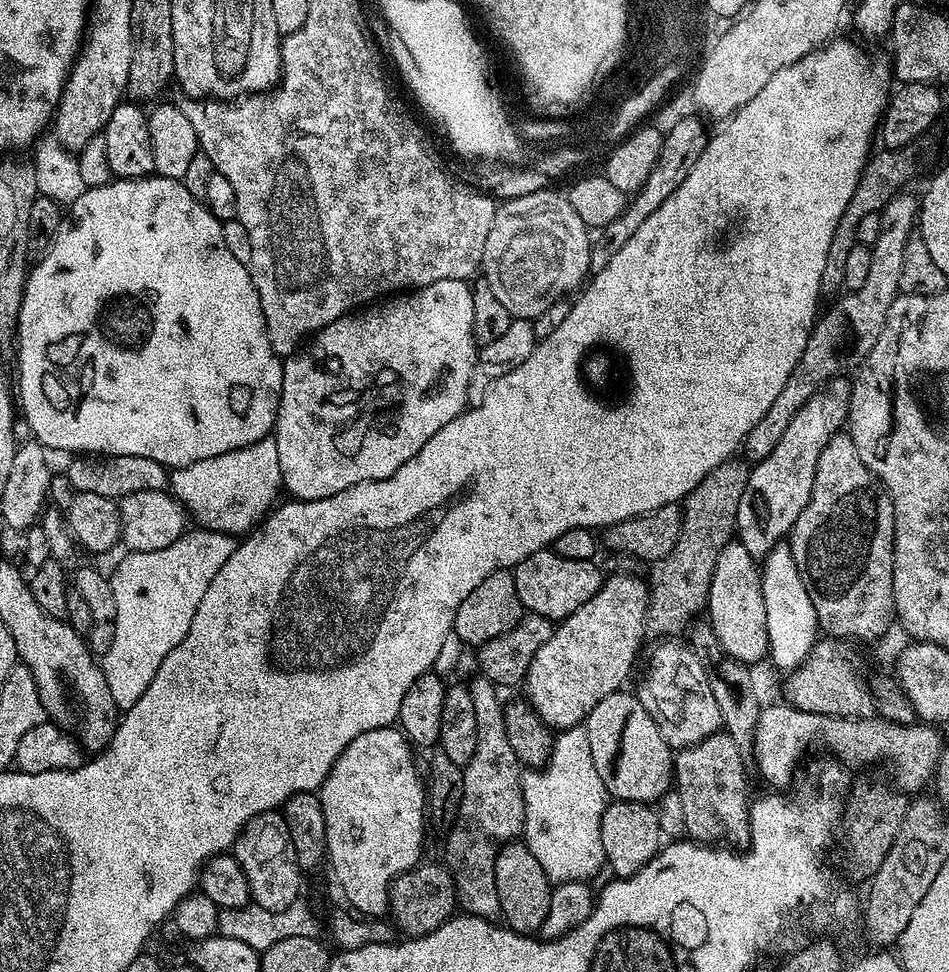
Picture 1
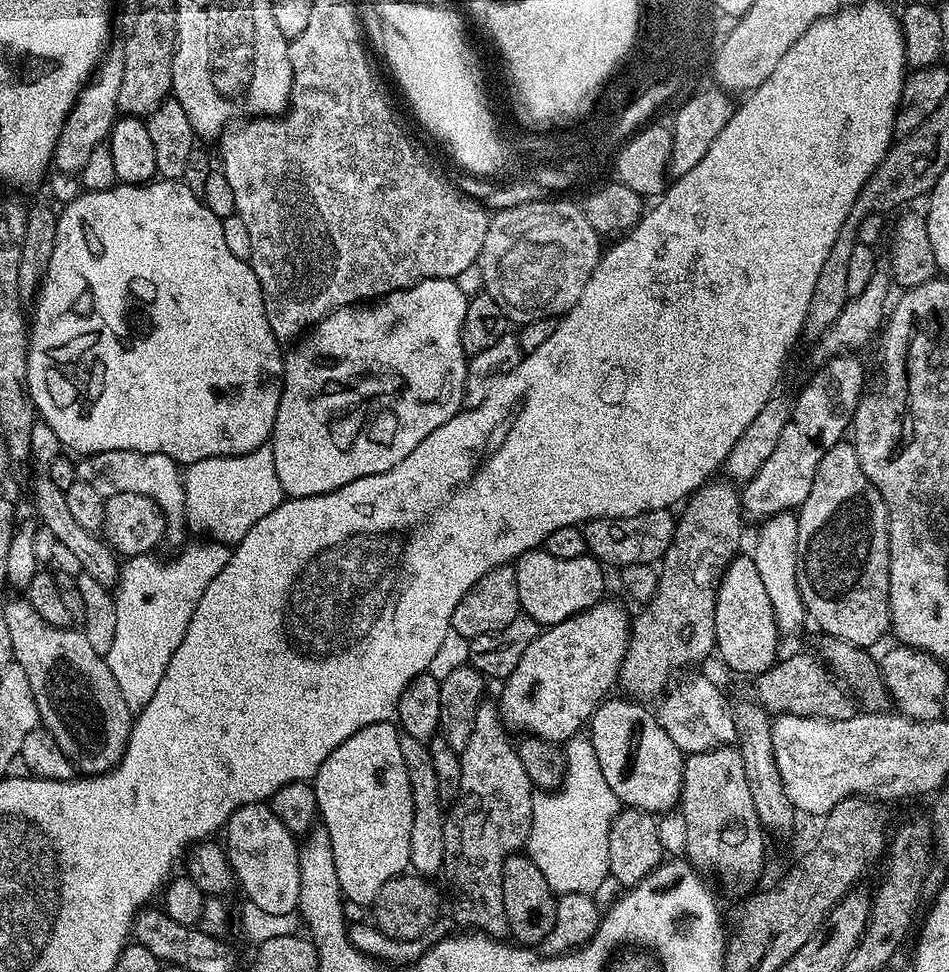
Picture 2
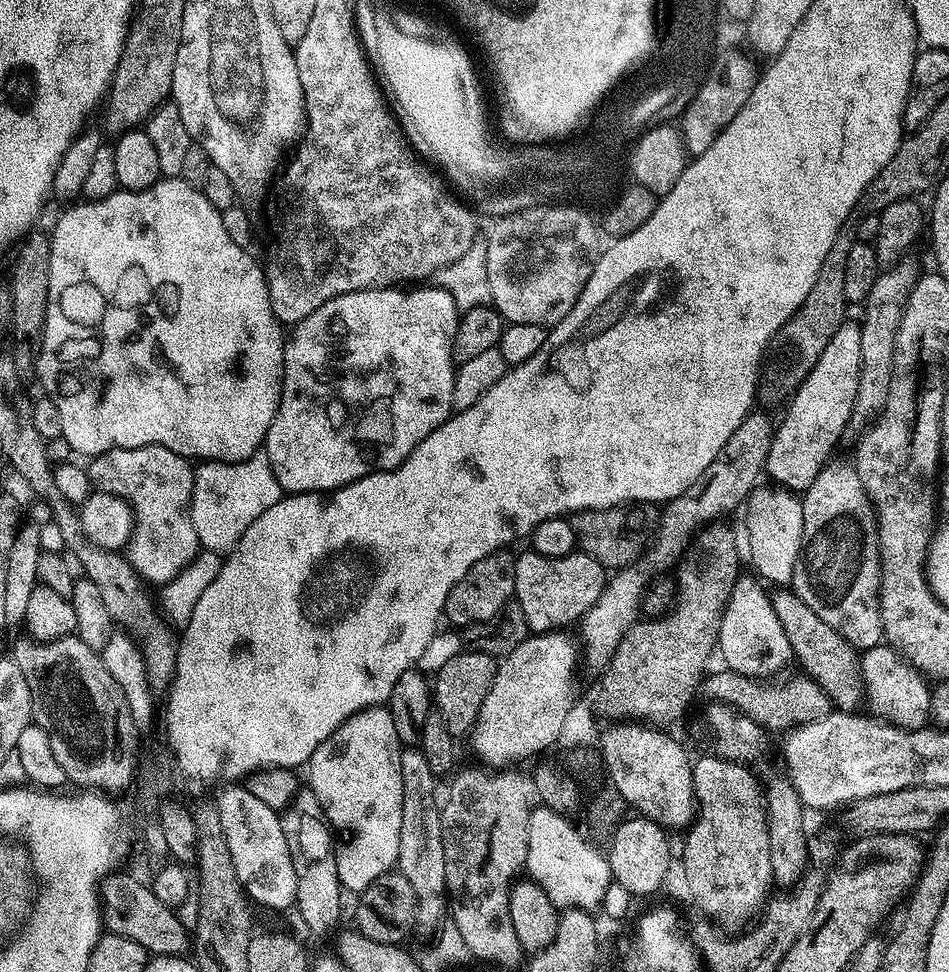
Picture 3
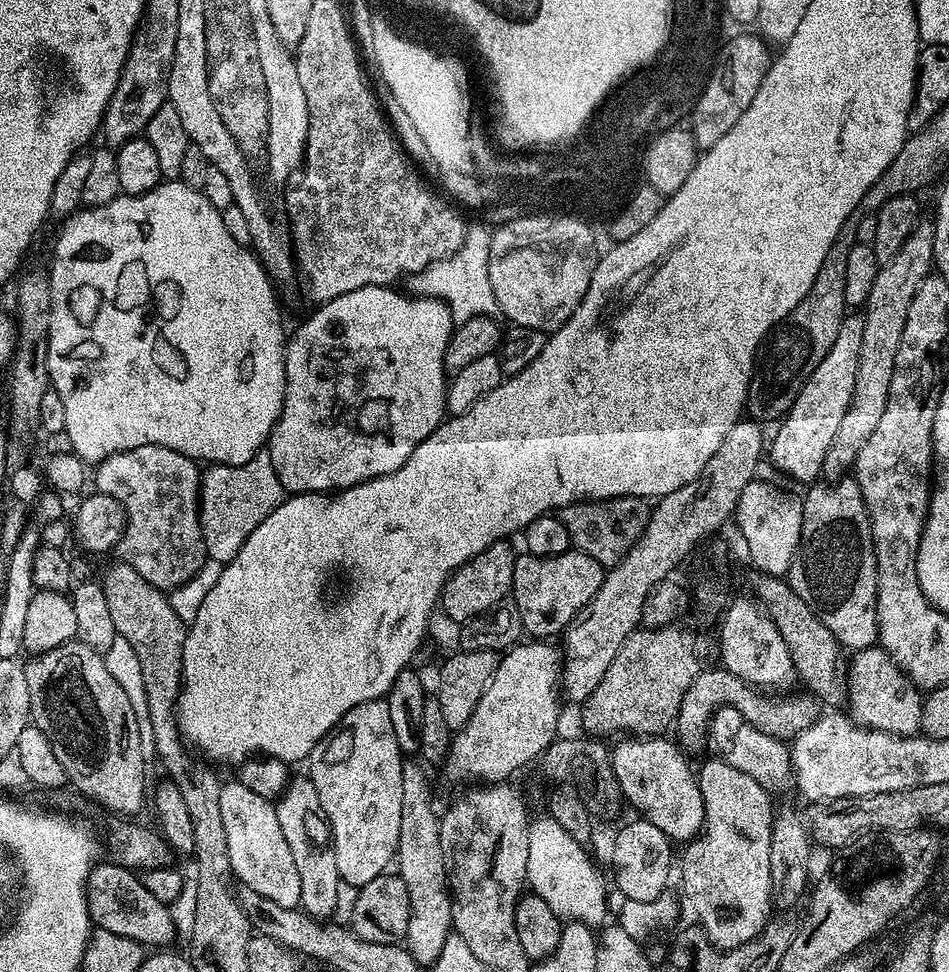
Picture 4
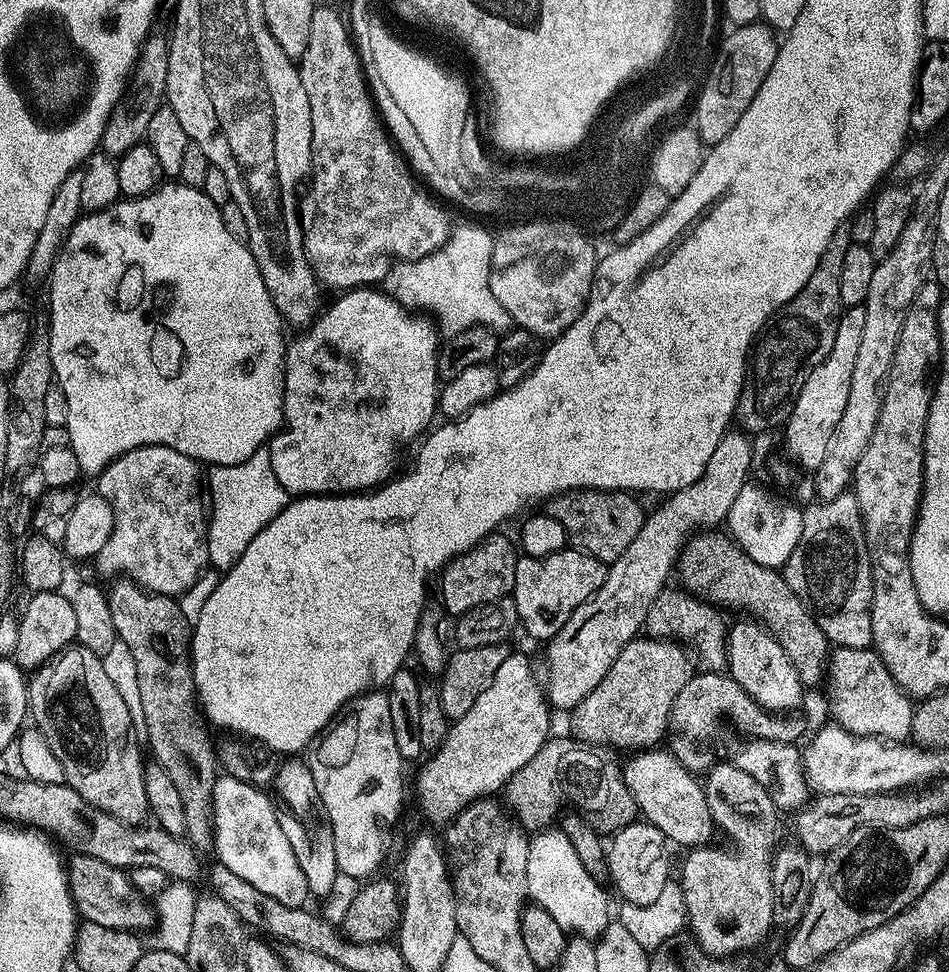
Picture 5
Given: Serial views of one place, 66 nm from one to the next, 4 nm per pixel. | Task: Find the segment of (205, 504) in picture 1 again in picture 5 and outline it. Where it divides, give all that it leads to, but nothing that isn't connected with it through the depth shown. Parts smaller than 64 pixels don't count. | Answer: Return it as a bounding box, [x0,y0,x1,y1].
[206,447,290,570]

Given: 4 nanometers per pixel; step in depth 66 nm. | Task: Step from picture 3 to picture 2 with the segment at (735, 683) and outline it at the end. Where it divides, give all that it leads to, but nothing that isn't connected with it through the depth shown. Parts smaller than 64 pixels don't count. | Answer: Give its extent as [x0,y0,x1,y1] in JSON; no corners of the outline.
[755,652,858,720]

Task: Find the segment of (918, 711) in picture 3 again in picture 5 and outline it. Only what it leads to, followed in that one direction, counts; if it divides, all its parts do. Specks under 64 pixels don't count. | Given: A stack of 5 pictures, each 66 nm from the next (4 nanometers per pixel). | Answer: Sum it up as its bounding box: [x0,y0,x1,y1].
[826,647,913,742]

